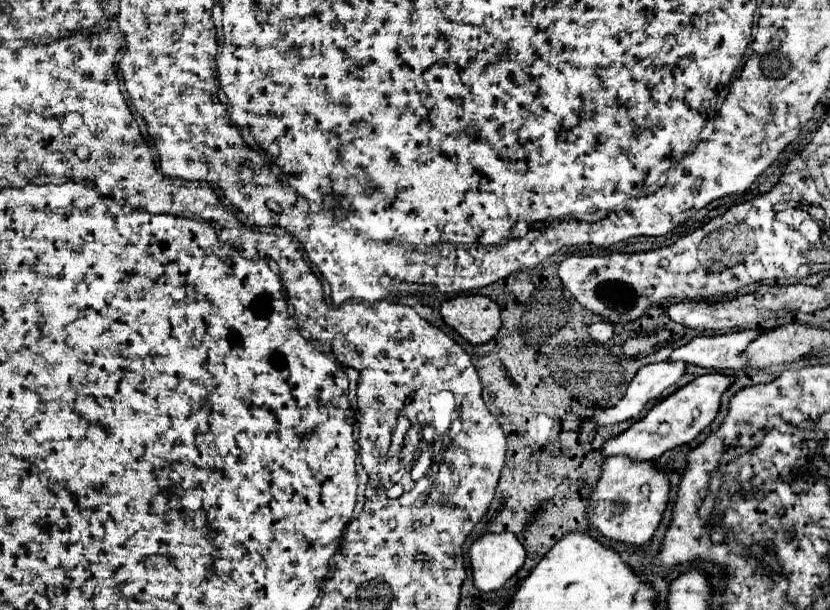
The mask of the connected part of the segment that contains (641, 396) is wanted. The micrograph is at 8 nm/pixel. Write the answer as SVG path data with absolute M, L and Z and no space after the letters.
M662 361L642 367L634 375L624 397L614 407L596 409L592 415L592 423L610 425L610 423L622 423L626 419L638 417L652 399L658 399L664 389L668 389L682 377L684 369L686 363L674 363L674 361Z

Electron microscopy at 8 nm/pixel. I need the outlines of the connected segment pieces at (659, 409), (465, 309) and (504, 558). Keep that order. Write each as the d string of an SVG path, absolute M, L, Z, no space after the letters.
M722 373L696 377L688 385L680 387L678 391L662 399L658 405L654 405L650 413L642 417L640 421L632 423L630 429L610 437L602 445L602 455L604 457L626 455L632 461L652 461L660 457L662 453L666 453L668 449L674 449L676 445L690 443L702 429L706 429L714 421L720 407L720 397L730 387L730 383L732 383L732 377L722 375Z
M458 295L446 299L440 313L444 323L472 345L494 339L500 329L500 307L482 295Z
M486 533L470 545L474 585L480 591L500 589L522 565L526 551L514 533Z

